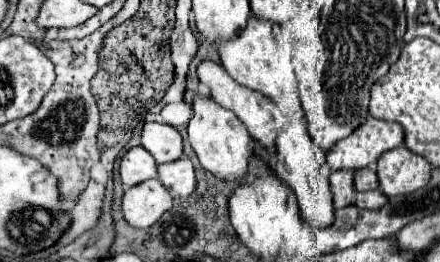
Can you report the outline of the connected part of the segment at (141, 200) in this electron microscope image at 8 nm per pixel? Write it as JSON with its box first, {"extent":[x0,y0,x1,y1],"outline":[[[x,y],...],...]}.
{"extent":[123,179,173,227],"outline":[[[149,179],[125,191],[123,215],[133,227],[151,227],[173,207],[173,197],[159,179]]]}

